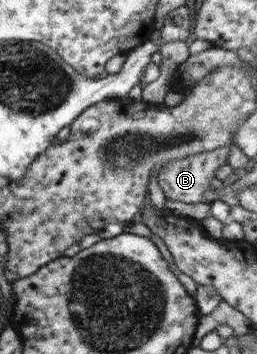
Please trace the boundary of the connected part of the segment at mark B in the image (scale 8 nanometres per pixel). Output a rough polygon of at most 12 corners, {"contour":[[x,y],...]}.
{"contour":[[231,143],[174,160],[157,179],[167,199],[202,198],[215,171],[228,164]]}

